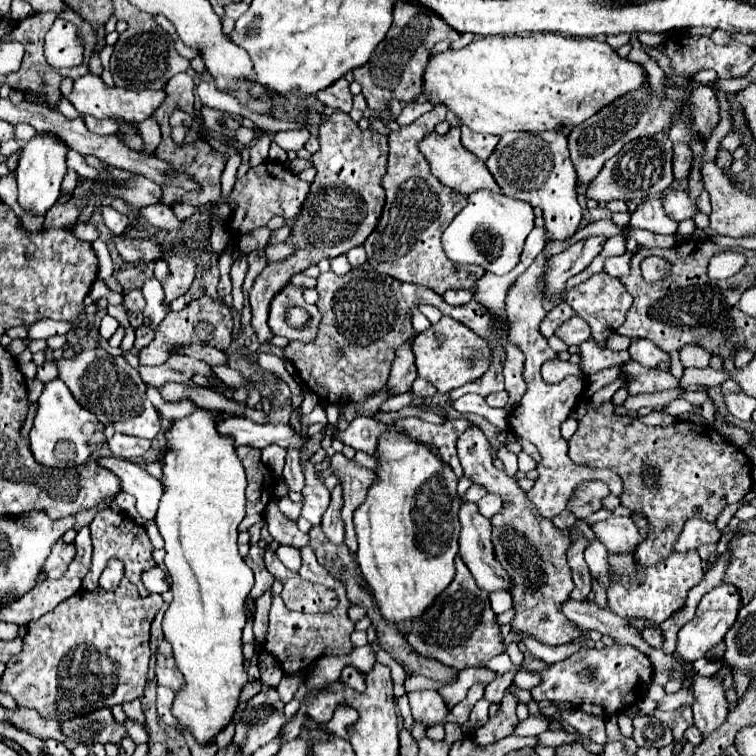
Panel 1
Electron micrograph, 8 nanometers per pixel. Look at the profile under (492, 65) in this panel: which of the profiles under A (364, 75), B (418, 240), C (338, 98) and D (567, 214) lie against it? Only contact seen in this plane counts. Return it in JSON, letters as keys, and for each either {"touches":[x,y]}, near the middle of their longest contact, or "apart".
{"A":{"touches":[423,72]},"B":{"touches":[441,104]},"C":"apart","D":{"touches":[533,132]}}

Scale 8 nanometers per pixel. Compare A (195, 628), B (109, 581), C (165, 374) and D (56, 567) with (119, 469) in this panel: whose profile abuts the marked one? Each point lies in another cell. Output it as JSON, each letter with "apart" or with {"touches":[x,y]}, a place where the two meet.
{"A":{"touches":[159,499]},"B":"apart","C":"apart","D":"apart"}

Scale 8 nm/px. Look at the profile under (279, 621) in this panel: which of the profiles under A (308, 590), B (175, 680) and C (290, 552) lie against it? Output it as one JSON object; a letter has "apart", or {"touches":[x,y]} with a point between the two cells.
{"A":{"touches":[311,583]},"B":"apart","C":{"touches":[301,560]}}

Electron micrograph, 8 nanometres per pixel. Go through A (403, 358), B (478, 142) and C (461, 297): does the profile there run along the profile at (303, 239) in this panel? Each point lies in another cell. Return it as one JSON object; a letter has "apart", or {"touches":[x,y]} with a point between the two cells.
{"A":"apart","B":"apart","C":"apart"}

